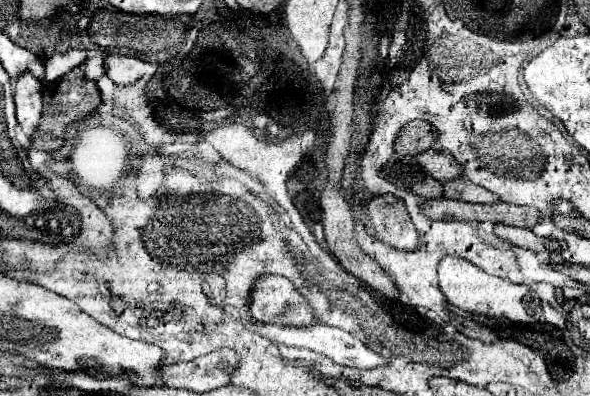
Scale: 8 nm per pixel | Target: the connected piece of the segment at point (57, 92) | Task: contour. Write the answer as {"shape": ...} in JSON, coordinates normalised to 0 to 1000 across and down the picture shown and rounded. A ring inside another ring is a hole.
{"shape":[[[120,174],[110,194],[100,194],[97,205],[83,210],[73,220],[73,285],[69,285],[69,316],[63,326],[63,346],[56,346],[49,381],[63,376],[63,381],[97,381],[107,361],[110,361],[110,336],[114,321],[127,306],[144,301],[168,260],[171,260],[171,240],[168,225],[161,215],[161,205],[151,205],[141,194],[137,174]]]}

